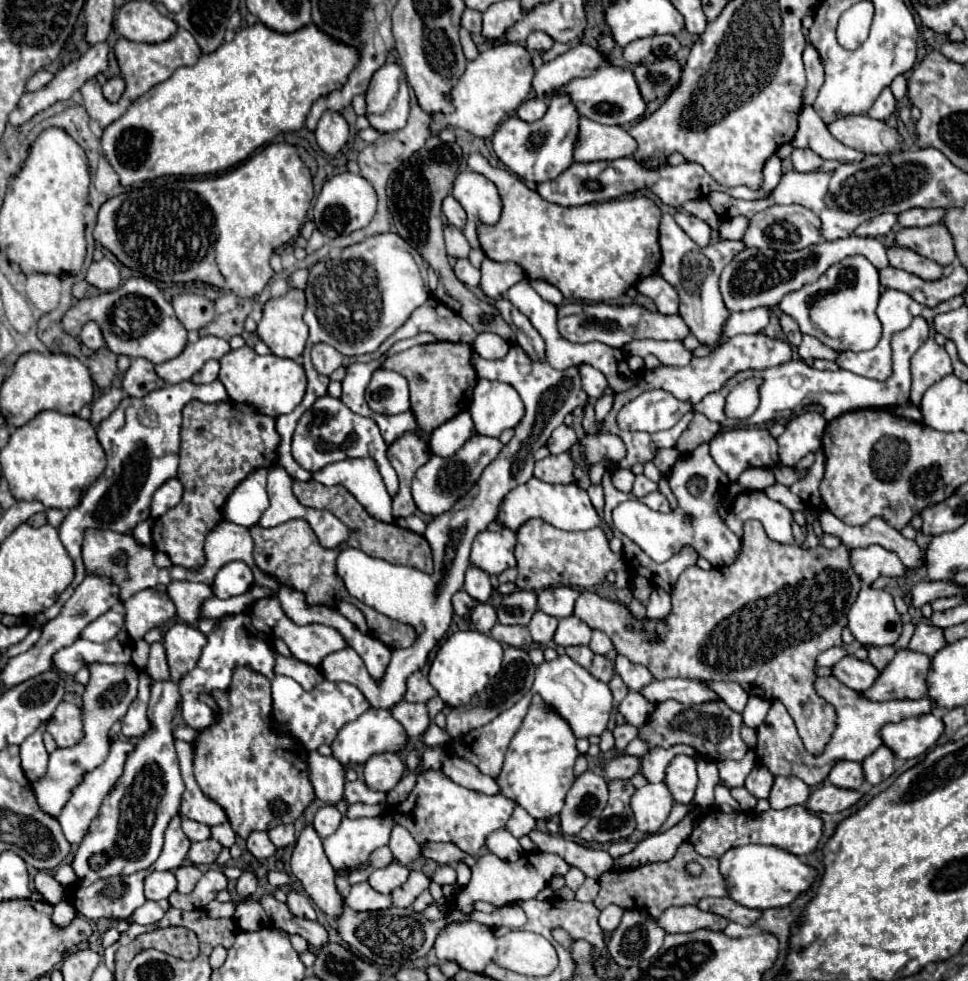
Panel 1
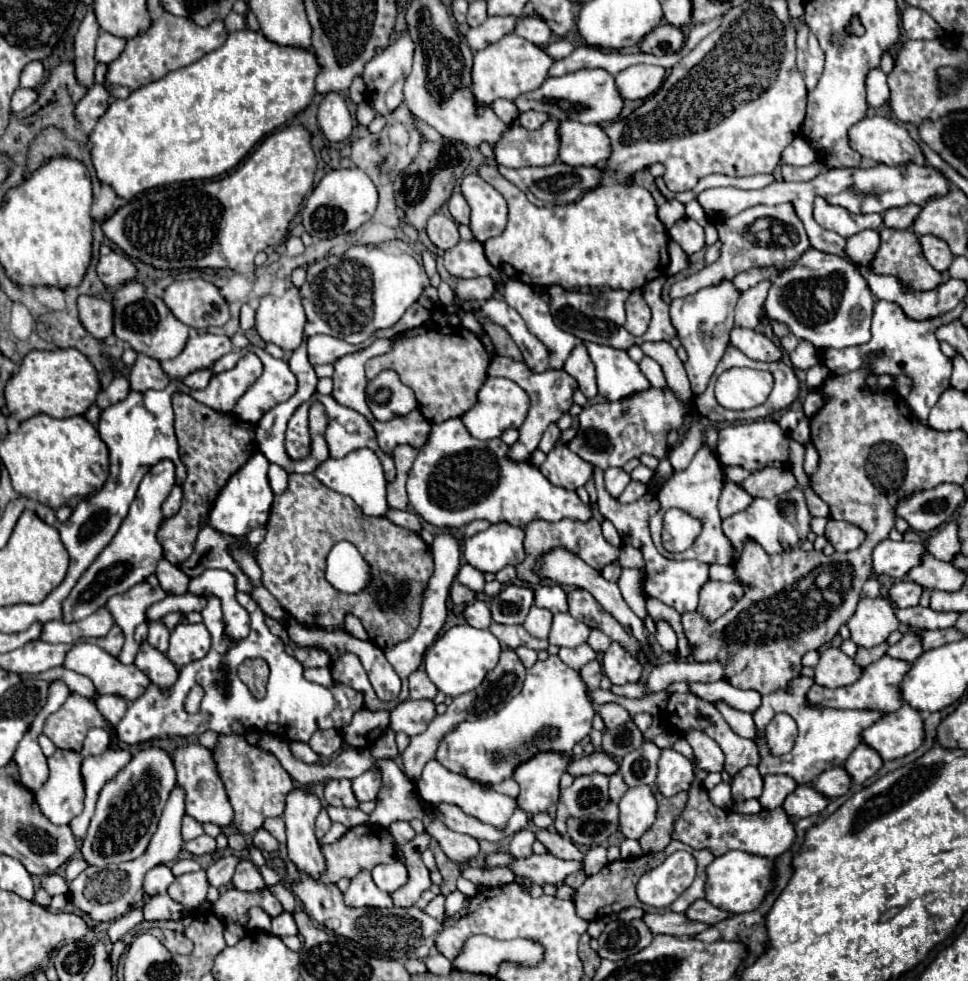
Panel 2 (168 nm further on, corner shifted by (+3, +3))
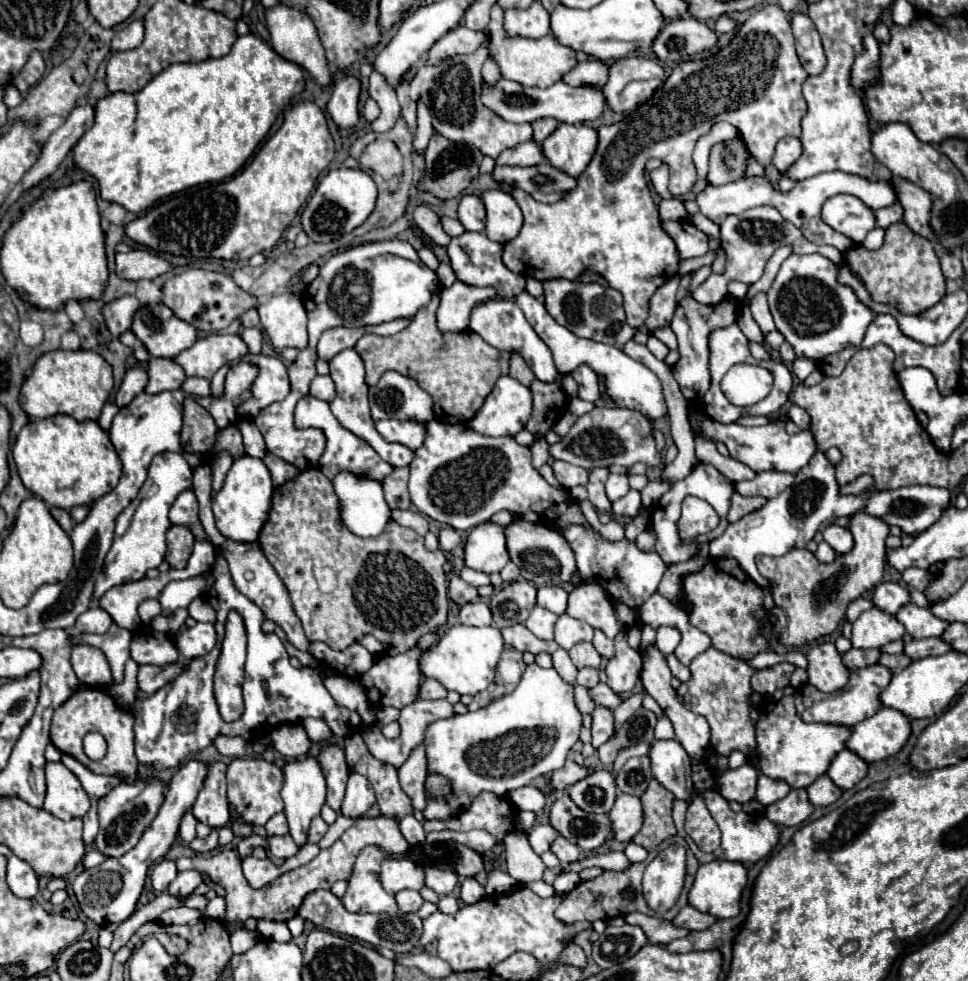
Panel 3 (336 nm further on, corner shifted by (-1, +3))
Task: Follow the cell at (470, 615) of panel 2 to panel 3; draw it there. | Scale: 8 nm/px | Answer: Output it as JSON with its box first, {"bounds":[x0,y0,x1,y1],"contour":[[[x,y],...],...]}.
{"bounds":[460,601,492,625],"contour":[[[482,601],[476,603],[466,603],[460,607],[460,623],[464,625],[492,625],[492,617],[490,617],[490,607]]]}

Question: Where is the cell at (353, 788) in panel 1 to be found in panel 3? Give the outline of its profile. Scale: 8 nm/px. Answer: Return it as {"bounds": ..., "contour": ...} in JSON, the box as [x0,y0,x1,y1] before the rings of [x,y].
{"bounds":[318,745,350,811],"contour":[[[326,745],[320,755],[318,761],[322,765],[326,783],[328,783],[328,797],[326,797],[326,805],[330,805],[334,811],[340,811],[342,805],[342,797],[344,797],[344,789],[346,789],[346,781],[350,775],[350,767],[346,763],[346,753],[342,745]]]}

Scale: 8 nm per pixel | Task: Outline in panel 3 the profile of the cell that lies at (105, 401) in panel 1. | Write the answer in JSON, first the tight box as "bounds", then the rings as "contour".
{"bounds":[116,367,148,407],"contour":[[[132,367],[126,371],[126,377],[116,393],[116,405],[118,407],[126,407],[136,395],[140,395],[144,391],[148,383],[148,373],[146,369],[140,369],[140,367]]]}

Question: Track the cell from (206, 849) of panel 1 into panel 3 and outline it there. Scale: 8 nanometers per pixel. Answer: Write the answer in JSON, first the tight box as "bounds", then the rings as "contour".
{"bounds":[190,829,218,853],"contour":[[[212,829],[210,835],[204,837],[204,839],[198,839],[198,837],[196,837],[196,839],[190,843],[190,847],[192,847],[196,853],[210,853],[210,851],[214,851],[214,849],[218,847],[218,831]]]}

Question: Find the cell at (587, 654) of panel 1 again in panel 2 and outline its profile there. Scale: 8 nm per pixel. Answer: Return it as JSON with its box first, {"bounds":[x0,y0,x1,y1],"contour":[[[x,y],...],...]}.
{"bounds":[560,645,596,669],"contour":[[[578,645],[578,647],[574,647],[574,649],[566,649],[566,647],[562,647],[560,649],[560,659],[566,663],[566,665],[570,665],[572,669],[580,669],[582,665],[586,665],[588,661],[592,661],[594,657],[596,657],[596,653],[590,649],[590,645]]]}

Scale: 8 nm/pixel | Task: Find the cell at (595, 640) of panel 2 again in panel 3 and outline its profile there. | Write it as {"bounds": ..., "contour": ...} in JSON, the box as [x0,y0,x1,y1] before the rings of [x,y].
{"bounds":[592,631,614,659],"contour":[[[594,631],[594,639],[592,639],[592,643],[594,643],[594,647],[596,647],[596,651],[602,655],[602,657],[606,657],[606,659],[610,659],[612,655],[614,655],[614,643],[612,643],[612,639],[608,639],[602,631]]]}

